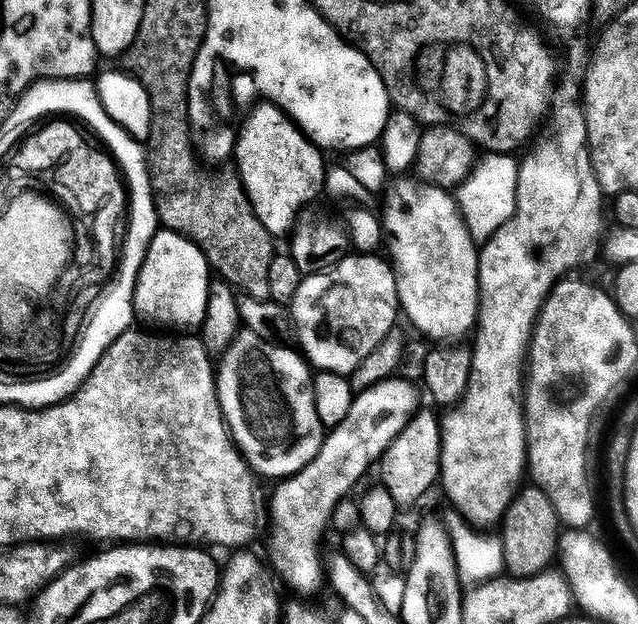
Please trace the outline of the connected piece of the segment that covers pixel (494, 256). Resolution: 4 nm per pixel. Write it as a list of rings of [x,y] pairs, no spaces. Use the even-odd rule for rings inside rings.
[[[578,101],[554,103],[552,119],[553,115],[554,132],[547,139],[539,138],[529,148],[530,156],[521,160],[518,169],[517,214],[485,242],[478,256],[480,330],[477,332],[478,348],[474,351],[474,363],[470,367],[470,388],[461,406],[462,411],[451,410],[447,414],[451,415],[441,420],[440,483],[445,494],[460,507],[458,509],[465,518],[476,525],[503,520],[523,486],[522,475],[524,479],[528,471],[524,376],[528,371],[528,352],[534,328],[538,325],[538,316],[551,291],[567,278],[568,273],[577,272],[574,270],[585,259],[597,253],[602,230],[606,227],[606,215],[608,219],[608,199],[598,180],[594,159],[590,156],[590,134],[583,104]],[[454,467],[458,467],[458,487],[454,487]]]

